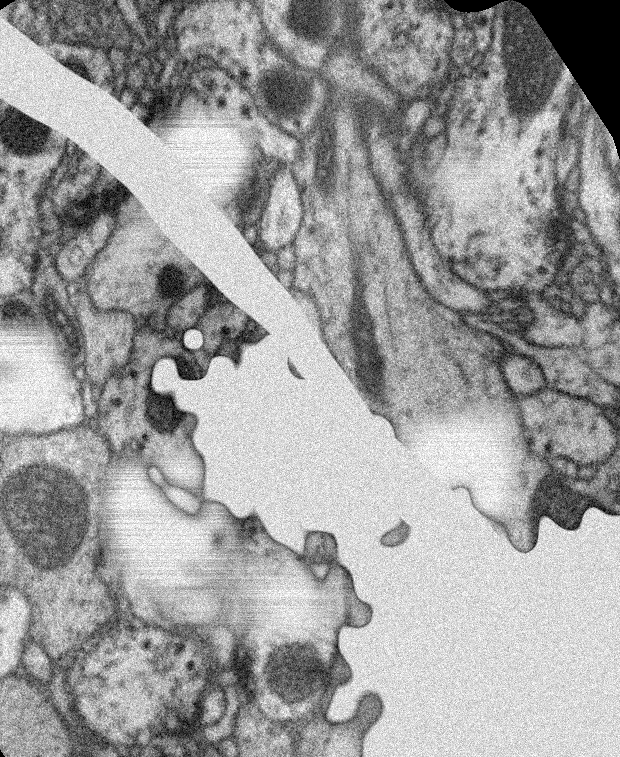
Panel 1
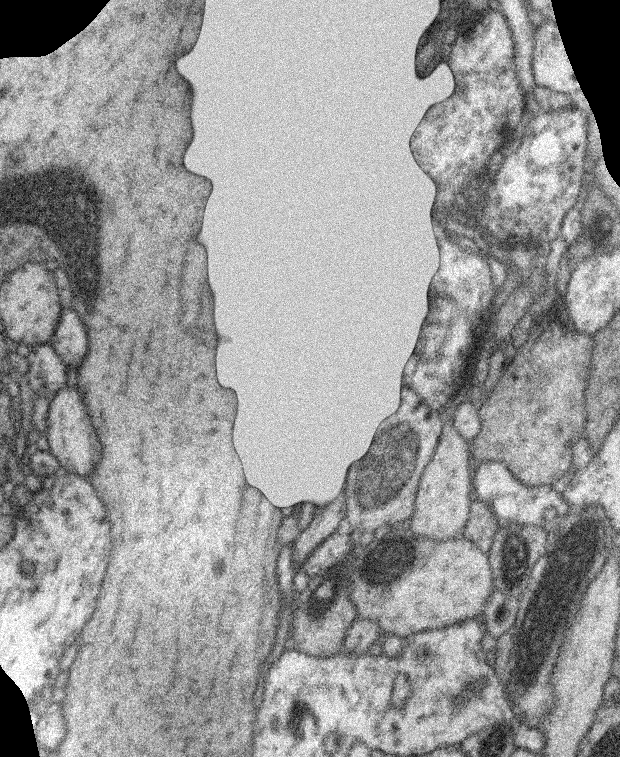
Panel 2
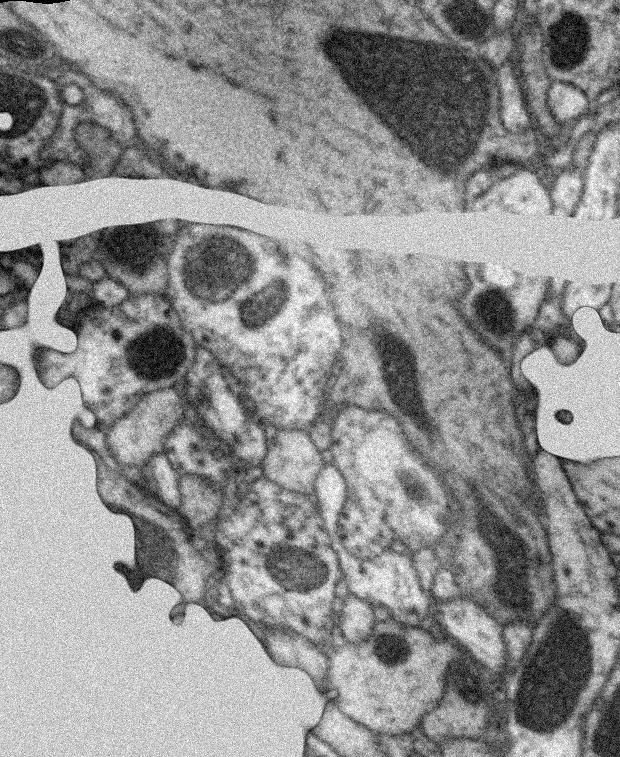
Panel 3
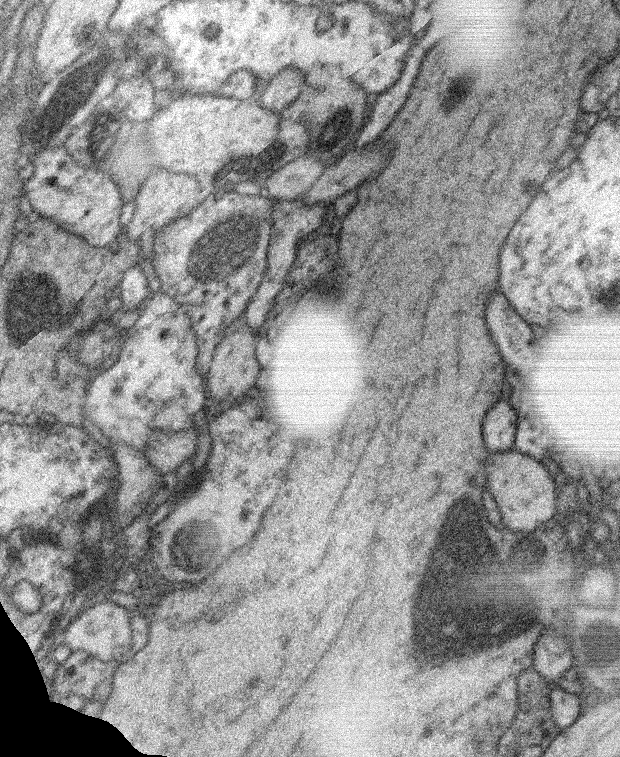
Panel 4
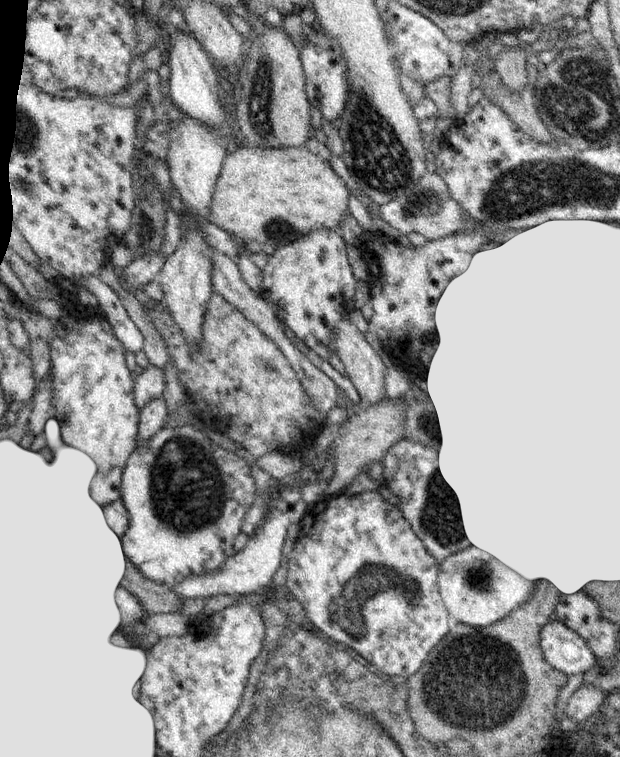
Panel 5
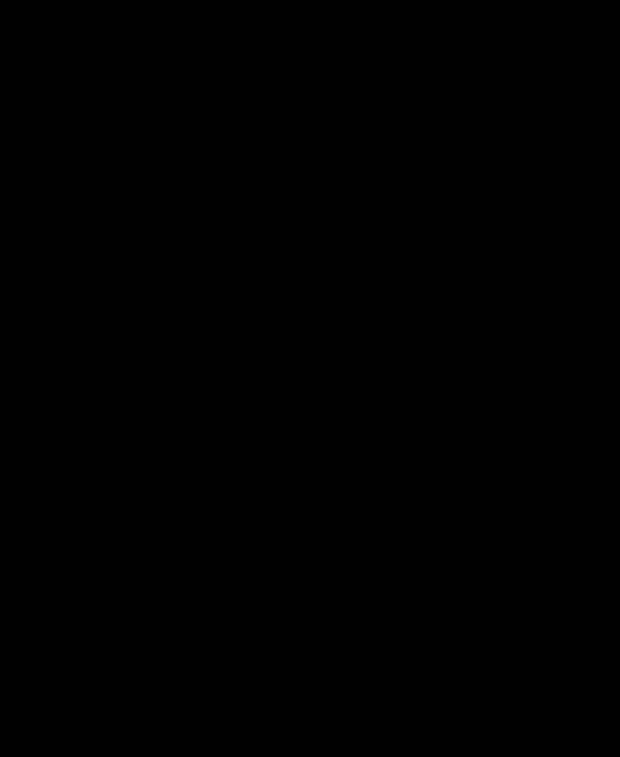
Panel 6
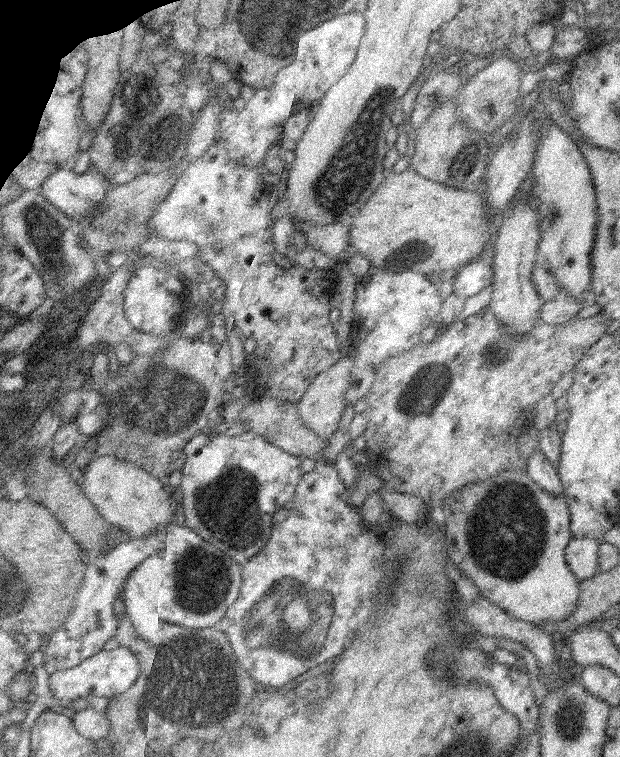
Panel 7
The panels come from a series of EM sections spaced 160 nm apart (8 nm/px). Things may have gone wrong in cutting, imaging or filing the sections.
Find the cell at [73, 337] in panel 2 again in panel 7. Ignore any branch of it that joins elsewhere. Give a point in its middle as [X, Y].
[542, 472]

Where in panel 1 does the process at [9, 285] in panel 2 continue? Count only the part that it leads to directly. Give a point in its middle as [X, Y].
[556, 425]

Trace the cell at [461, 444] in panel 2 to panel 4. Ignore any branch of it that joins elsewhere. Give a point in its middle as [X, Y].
[166, 198]

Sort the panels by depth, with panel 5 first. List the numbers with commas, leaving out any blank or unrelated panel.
5, 7, 3, 1, 4, 2

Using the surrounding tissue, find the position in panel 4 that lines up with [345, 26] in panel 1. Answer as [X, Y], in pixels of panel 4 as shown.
[524, 19]

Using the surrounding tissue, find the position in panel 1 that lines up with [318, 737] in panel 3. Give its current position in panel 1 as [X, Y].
[72, 255]

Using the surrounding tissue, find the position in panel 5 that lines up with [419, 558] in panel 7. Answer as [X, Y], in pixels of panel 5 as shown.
[266, 533]

